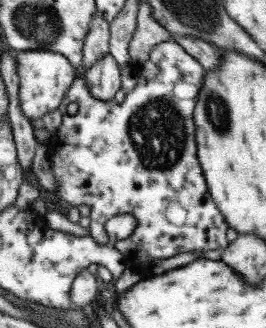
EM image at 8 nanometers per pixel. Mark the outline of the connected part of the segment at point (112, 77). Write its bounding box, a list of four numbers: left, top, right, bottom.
[83,53,121,101]

